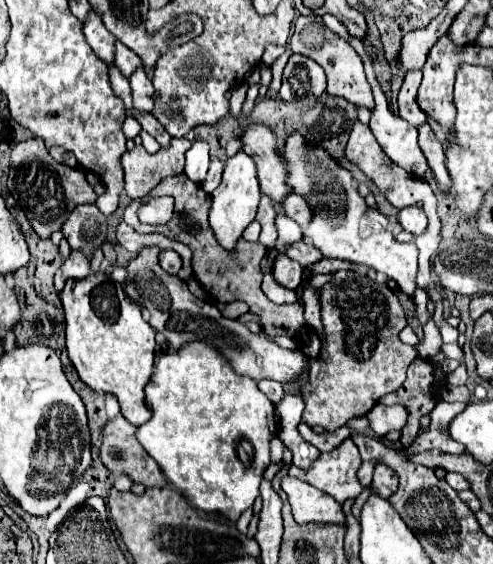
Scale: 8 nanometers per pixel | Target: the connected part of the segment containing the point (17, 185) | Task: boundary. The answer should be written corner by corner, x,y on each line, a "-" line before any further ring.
38,137
22,141
12,149
8,191
40,237
50,237
54,231
60,231
68,213
76,205
96,201
96,193
88,185
84,173
80,169
70,169
62,163
56,163
44,147
44,141

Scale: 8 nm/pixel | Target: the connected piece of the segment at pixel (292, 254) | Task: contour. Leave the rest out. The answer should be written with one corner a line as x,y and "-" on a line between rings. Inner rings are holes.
298,241
298,243
288,245
286,255
290,259
298,261
300,265
312,265
312,263
316,263
316,261
322,259
322,255
318,253
318,249
314,249
314,245
308,243
308,241

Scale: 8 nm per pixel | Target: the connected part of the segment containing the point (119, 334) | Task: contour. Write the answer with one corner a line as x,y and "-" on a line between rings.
104,271
84,279
68,279
58,295
66,315
66,351
80,379
94,391
116,395
122,415
132,425
150,419
144,405
144,385
152,375
156,341
154,329
142,319
138,303
132,303
124,287

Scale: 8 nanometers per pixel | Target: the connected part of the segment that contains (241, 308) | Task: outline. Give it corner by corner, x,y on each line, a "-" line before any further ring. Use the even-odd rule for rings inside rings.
240,301
226,303
226,305
218,303
218,309
220,309
220,313
222,313
224,317
228,317
228,319
238,319
240,315
246,313
246,305
240,305

